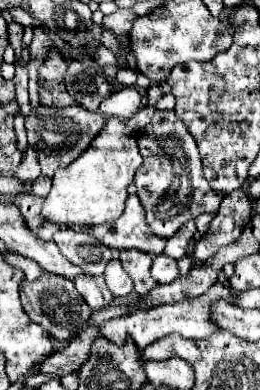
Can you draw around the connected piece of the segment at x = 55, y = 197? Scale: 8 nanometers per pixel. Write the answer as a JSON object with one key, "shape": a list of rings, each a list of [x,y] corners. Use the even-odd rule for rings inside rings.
{"shape":[[[110,117],[90,147],[66,169],[52,177],[52,191],[44,201],[44,217],[60,225],[100,225],[118,219],[124,211],[128,185],[142,163],[136,133],[116,117]]]}

